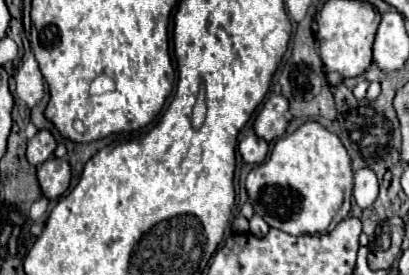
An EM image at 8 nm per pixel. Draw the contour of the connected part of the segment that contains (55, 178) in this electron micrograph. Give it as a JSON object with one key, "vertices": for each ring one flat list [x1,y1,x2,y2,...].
{"vertices":[[50,157,38,167,38,181,48,199,58,199,70,185,70,165,64,159]]}

